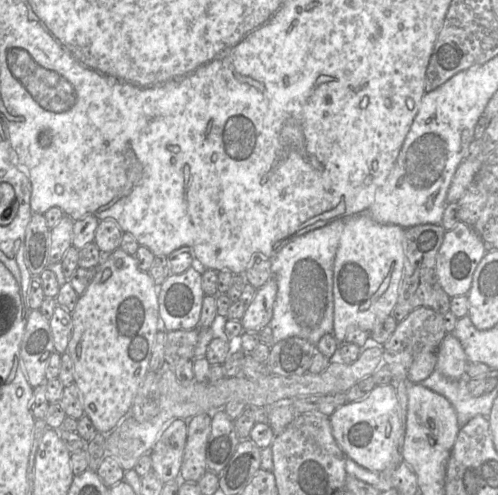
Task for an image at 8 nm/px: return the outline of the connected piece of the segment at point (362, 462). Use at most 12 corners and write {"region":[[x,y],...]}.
{"region":[[394,384],[330,416],[339,447],[380,473],[403,461]]}

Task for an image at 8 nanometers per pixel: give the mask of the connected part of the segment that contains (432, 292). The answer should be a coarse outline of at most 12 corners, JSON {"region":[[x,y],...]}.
{"region":[[446,230],[404,231],[404,269],[391,315],[424,306],[444,315],[451,297],[436,274]]}

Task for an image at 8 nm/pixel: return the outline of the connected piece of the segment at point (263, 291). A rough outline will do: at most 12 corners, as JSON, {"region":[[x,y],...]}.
{"region":[[271,276],[241,319],[244,331],[269,325],[277,295]]}

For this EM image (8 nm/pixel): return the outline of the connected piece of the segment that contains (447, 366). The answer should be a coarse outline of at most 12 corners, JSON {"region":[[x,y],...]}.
{"region":[[447,333],[437,349],[436,370],[466,378],[469,362],[458,338]]}

